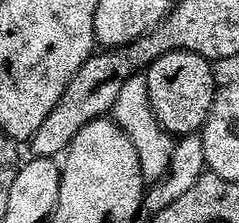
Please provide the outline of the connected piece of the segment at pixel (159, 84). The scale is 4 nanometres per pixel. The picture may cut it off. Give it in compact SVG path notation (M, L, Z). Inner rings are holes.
M167 51L147 67L146 78L152 112L173 136L194 134L203 128L218 86L212 67L213 64L206 57L189 51Z

